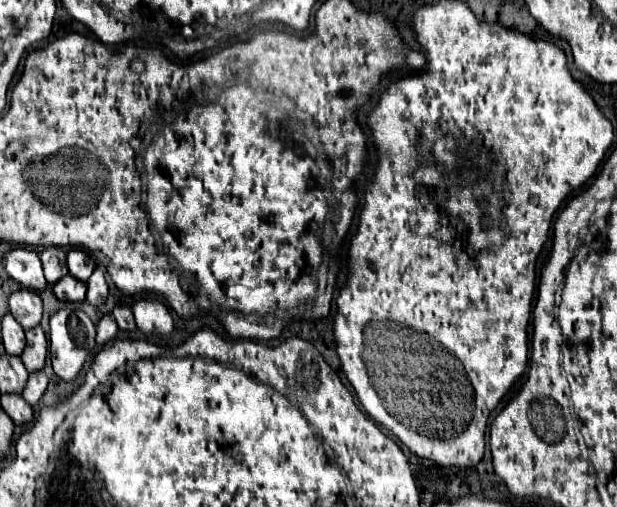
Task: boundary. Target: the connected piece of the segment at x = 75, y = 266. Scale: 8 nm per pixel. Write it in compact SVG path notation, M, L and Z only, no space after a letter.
M71 250L67 254L67 268L69 268L71 276L79 278L81 282L87 282L87 278L95 270L95 262L93 262L93 258L87 252L83 252L83 250Z

